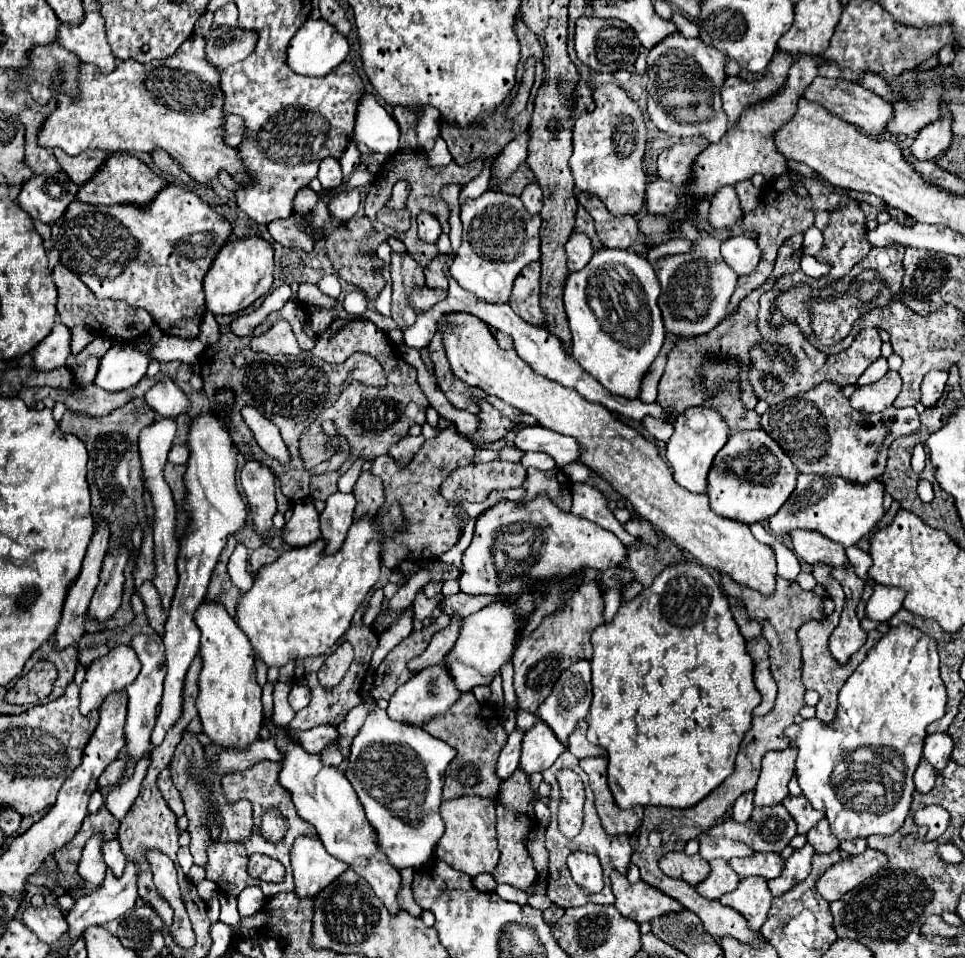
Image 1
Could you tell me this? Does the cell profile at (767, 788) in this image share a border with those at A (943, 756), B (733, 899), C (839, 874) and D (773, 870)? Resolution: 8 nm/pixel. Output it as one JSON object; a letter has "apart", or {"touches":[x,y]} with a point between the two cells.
{"A":"apart","B":"apart","C":"apart","D":"apart"}

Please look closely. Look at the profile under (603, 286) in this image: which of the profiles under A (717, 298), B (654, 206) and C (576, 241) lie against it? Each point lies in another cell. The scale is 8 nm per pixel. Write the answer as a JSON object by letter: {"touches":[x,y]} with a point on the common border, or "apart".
{"A":{"touches":[657,298]},"B":"apart","C":{"touches":[585,265]}}

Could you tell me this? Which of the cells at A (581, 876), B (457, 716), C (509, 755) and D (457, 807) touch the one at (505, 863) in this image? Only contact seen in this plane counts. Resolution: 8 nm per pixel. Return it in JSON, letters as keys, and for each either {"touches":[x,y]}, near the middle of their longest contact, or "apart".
{"A":"apart","B":{"touches":[498,790]},"C":{"touches":[510,776]},"D":{"touches":[496,837]}}

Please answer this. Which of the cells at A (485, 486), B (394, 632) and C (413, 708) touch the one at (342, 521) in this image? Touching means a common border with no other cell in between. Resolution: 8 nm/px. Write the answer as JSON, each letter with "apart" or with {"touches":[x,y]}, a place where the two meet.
{"A":"apart","B":"apart","C":"apart"}

